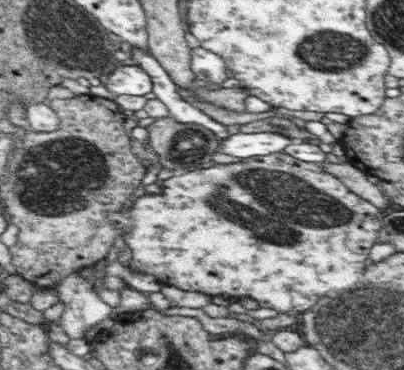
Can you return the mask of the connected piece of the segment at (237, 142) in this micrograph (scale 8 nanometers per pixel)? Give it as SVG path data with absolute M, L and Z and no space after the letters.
M239 132L231 134L227 139L220 141L219 148L217 150L225 153L225 155L233 155L233 157L245 159L246 157L283 152L287 145L291 145L294 142L294 139L281 133Z

